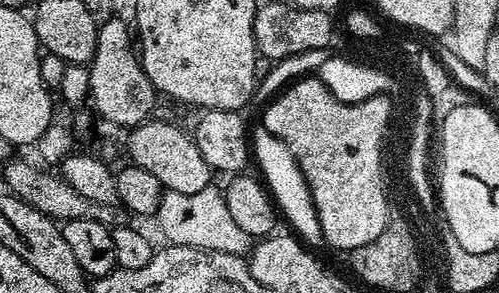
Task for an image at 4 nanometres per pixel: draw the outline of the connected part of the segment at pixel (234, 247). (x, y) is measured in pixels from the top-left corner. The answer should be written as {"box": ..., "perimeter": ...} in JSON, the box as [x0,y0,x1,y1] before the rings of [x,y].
{"box":[157,186,253,256],"perimeter":[[[212,186],[197,190],[197,194],[177,194],[164,191],[161,206],[157,213],[159,228],[163,231],[164,241],[177,246],[207,248],[210,252],[224,252],[234,256],[243,256],[252,247],[253,240],[233,222],[229,215],[229,206],[225,206],[223,192]]]}

